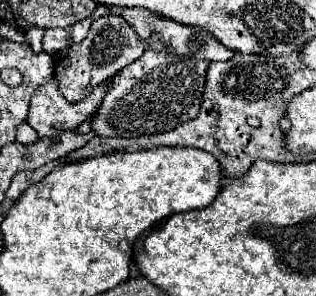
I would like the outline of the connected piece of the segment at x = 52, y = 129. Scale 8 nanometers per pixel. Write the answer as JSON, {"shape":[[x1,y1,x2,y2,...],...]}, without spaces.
{"shape":[[53,74,47,83,39,85,39,87,35,89,35,93,33,93,33,97,31,97,31,105,29,105,27,123,39,133,39,137,45,137,45,135,53,137,53,135,57,135,59,131,65,131,65,129,77,129,87,117,91,117,91,115,97,111,99,103,103,101,103,95,105,95,105,91,109,89,111,83,113,83,113,79,107,79,105,83,97,85,97,87,93,89,93,95,89,95,87,99,83,99,83,101,71,105,71,103,67,103,67,101,63,99,63,95,59,95,59,87,57,87,59,81,57,81,57,77]]}

